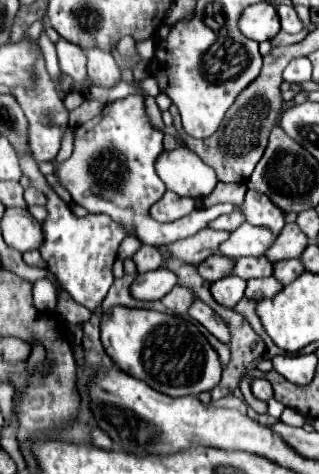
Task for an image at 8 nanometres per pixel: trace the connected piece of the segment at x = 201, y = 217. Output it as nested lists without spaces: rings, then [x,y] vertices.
[[[134,95],[108,103],[98,117],[76,129],[74,151],[70,159],[56,163],[56,177],[76,205],[92,213],[110,215],[118,223],[124,223],[124,227],[128,227],[128,231],[142,243],[152,243],[156,247],[194,235],[219,216],[236,209],[232,203],[220,203],[210,208],[194,209],[184,219],[172,223],[156,223],[148,215],[148,185],[150,179],[160,179],[156,173],[156,159],[162,151],[162,133],[148,123],[144,99]]]

